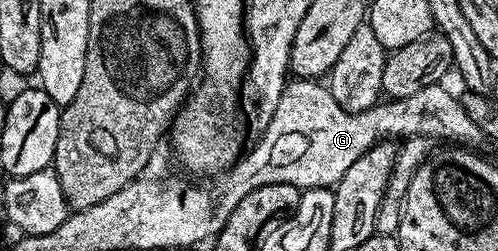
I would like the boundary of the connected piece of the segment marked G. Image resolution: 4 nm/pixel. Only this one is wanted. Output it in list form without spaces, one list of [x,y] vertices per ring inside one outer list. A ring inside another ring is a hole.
[[[297,77],[289,80],[274,115],[265,122],[262,137],[254,149],[246,153],[248,169],[252,169],[248,175],[252,188],[256,190],[273,183],[288,183],[301,191],[333,188],[366,151],[382,140],[398,136],[400,139],[446,137],[464,145],[482,143],[482,133],[462,107],[459,96],[445,87],[442,83],[431,84],[412,96],[377,102],[362,113],[348,113],[323,82]]]

